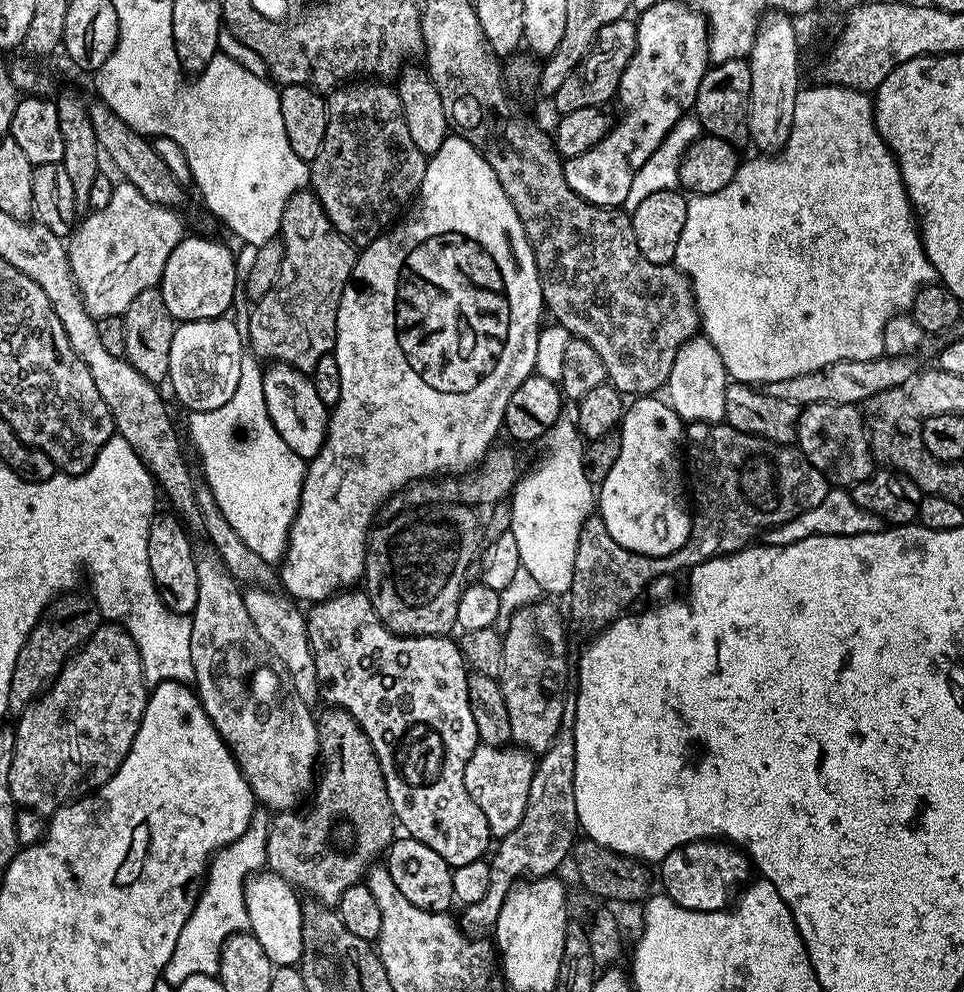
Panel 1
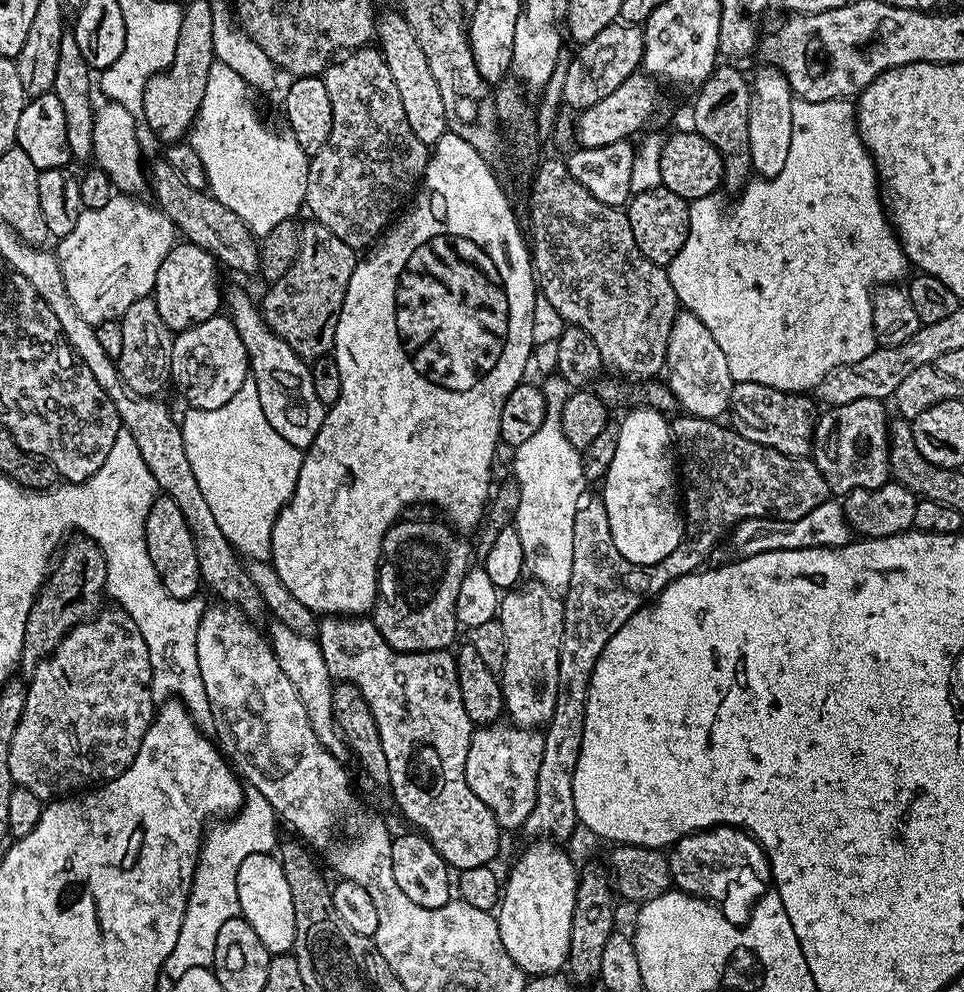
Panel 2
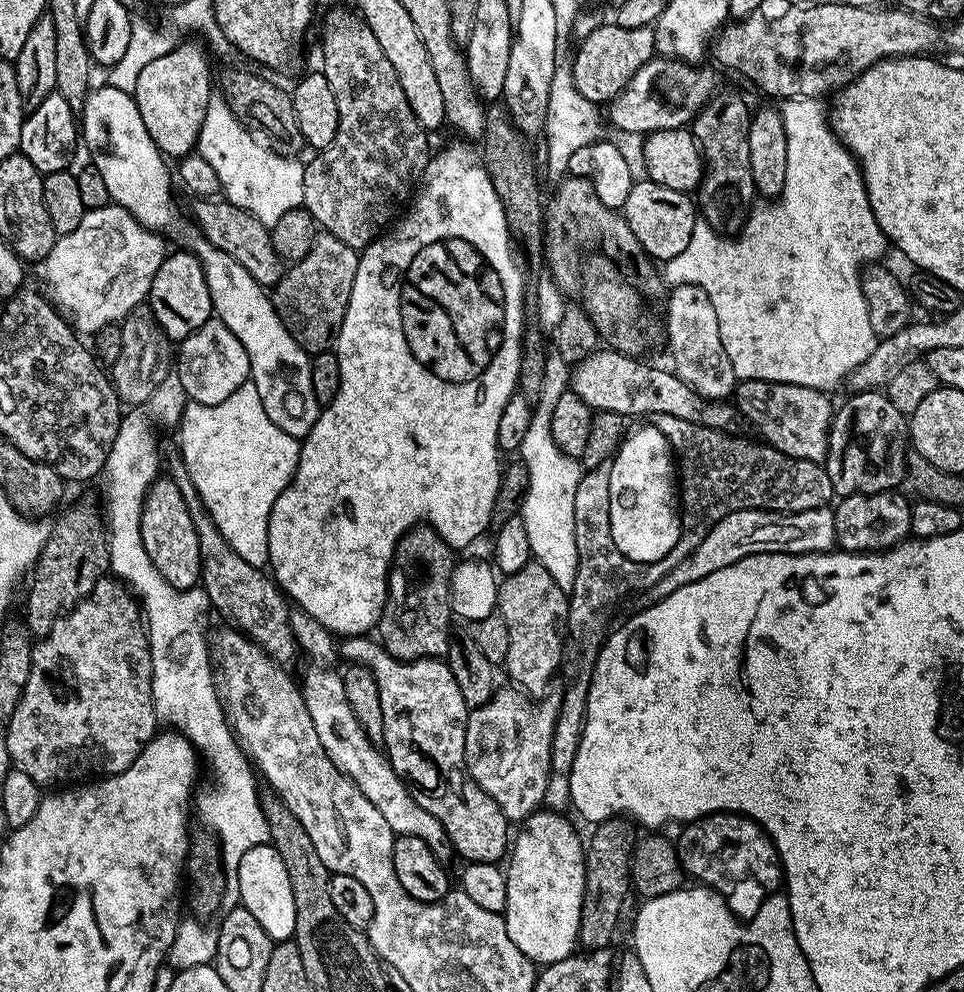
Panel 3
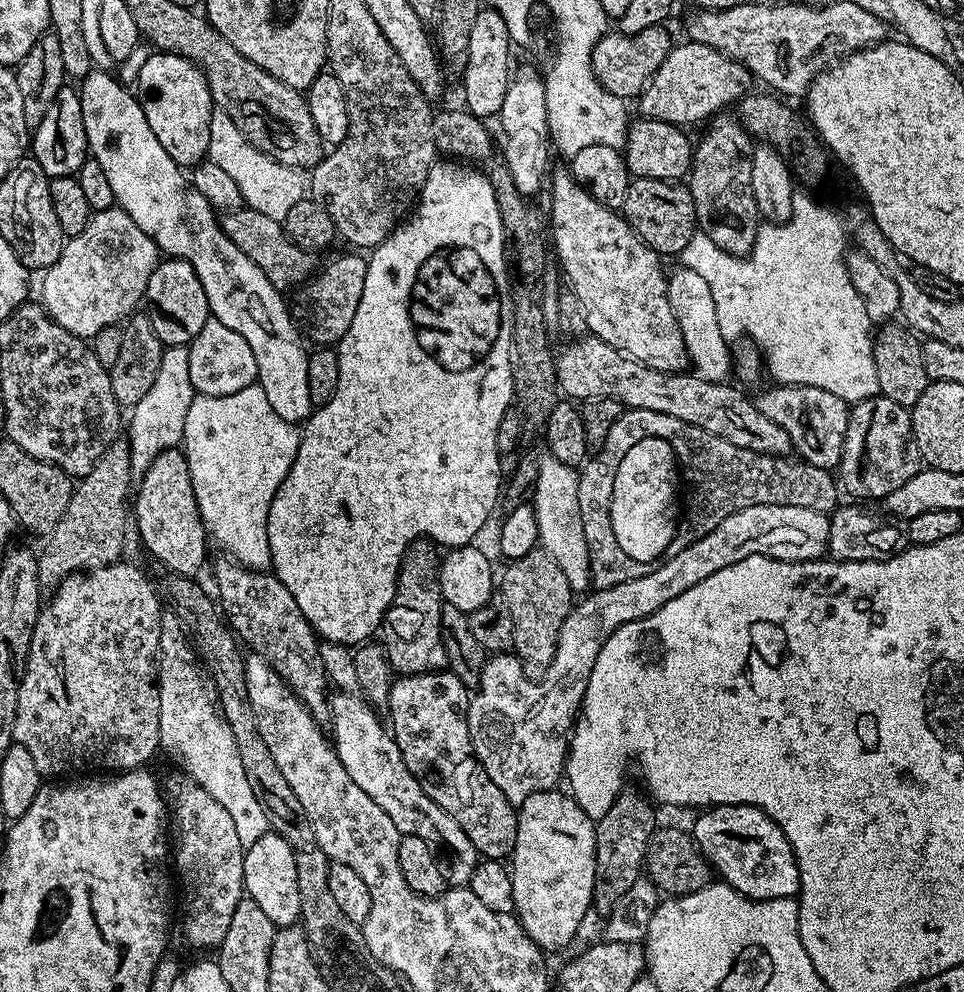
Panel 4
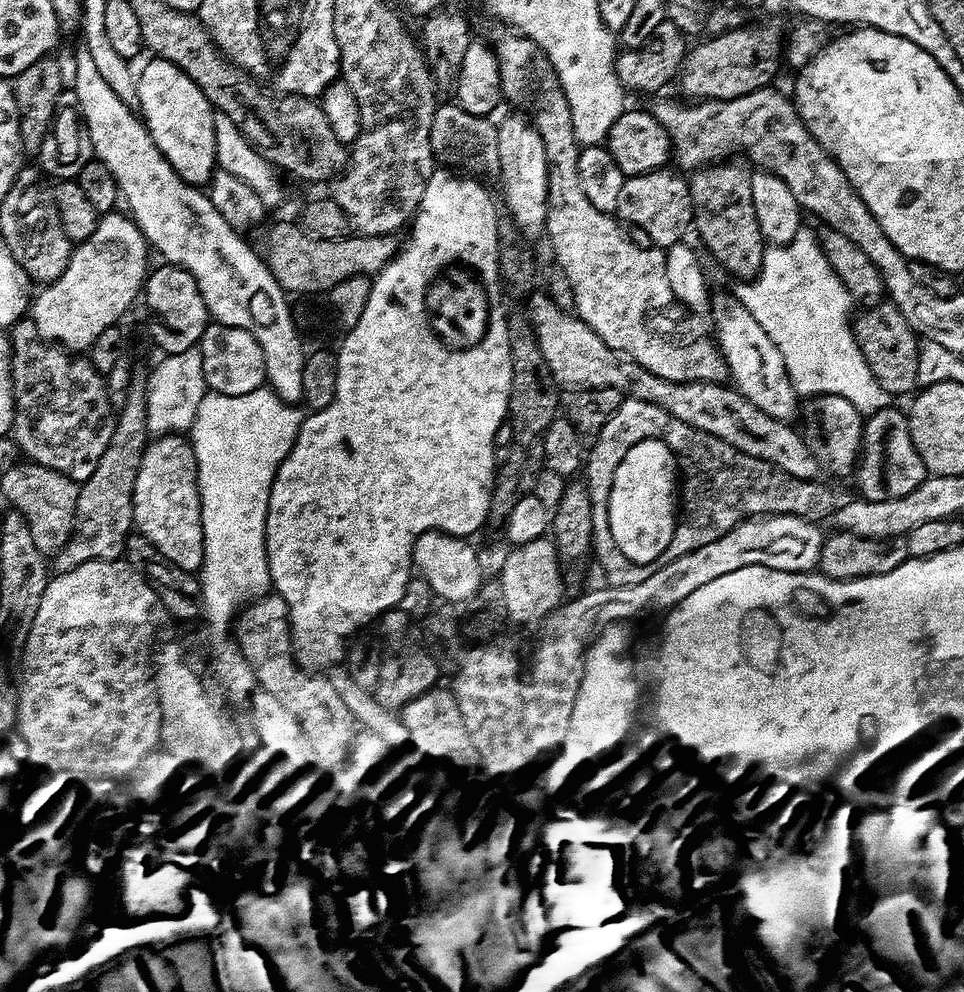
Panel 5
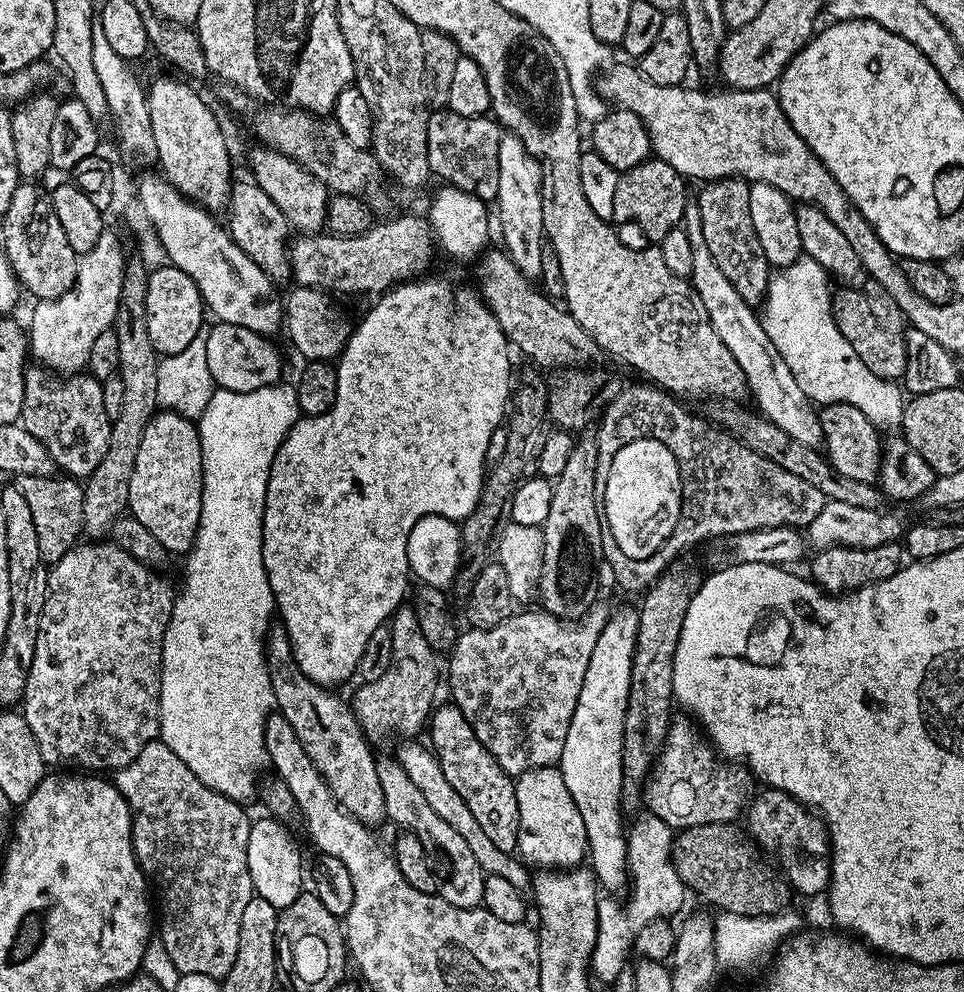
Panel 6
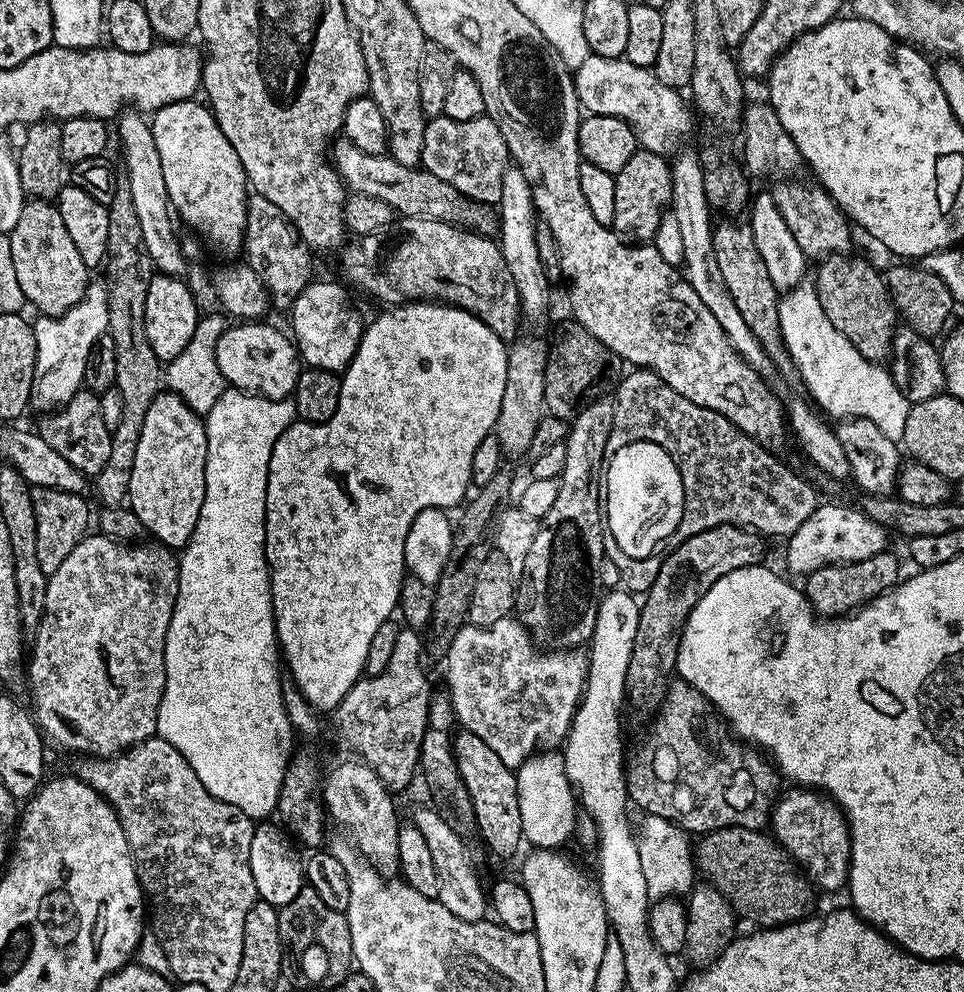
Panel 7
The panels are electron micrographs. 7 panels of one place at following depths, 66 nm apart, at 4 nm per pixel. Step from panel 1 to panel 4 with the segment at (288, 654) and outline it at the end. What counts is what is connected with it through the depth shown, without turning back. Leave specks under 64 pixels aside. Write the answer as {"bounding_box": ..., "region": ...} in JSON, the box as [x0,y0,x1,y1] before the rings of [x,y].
{"bounding_box":[330,690,478,886],"region":[[[339,690],[331,693],[330,740],[335,747],[336,757],[342,762],[346,774],[350,774],[350,778],[354,778],[354,782],[358,782],[358,786],[362,786],[362,790],[366,790],[366,794],[370,794],[370,798],[374,798],[374,802],[378,802],[378,806],[386,810],[388,817],[394,821],[394,826],[398,826],[401,836],[421,836],[437,853],[445,852],[448,855],[448,861],[443,861],[442,864],[442,876],[449,885],[467,886],[478,863],[476,848],[470,842],[470,838],[466,838],[462,826],[458,826],[455,818],[424,793],[422,786],[416,781],[416,775],[406,766],[391,731],[385,725],[383,728],[379,718],[372,712],[375,712],[373,707],[359,695]]]}

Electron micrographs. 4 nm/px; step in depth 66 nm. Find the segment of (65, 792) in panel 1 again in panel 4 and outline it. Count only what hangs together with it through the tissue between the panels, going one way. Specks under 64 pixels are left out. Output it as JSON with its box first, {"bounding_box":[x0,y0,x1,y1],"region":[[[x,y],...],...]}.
{"bounding_box":[12,562,162,778],"region":[[[113,562],[102,566],[101,568],[94,568],[85,571],[83,574],[75,576],[67,576],[60,584],[57,584],[54,591],[51,593],[52,601],[45,603],[40,609],[36,625],[34,626],[34,634],[30,638],[30,650],[28,651],[28,661],[24,667],[24,677],[20,683],[18,690],[18,710],[14,714],[14,730],[12,731],[12,738],[15,743],[20,744],[30,754],[30,758],[34,760],[34,766],[40,772],[41,777],[48,778],[48,776],[60,776],[56,778],[64,778],[67,772],[80,772],[76,774],[116,774],[121,770],[136,770],[151,758],[155,752],[160,748],[160,690],[158,687],[158,653],[160,651],[160,629],[162,627],[162,611],[160,612],[160,602],[157,589],[135,568],[132,564],[124,564],[125,562]]]}

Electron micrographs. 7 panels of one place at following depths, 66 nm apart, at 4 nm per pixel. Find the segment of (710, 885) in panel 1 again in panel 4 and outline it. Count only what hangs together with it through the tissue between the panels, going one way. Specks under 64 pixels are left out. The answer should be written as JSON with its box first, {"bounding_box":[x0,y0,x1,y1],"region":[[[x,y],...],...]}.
{"bounding_box":[690,804,800,900],"region":[[[714,804],[701,811],[690,827],[690,835],[700,849],[711,871],[735,892],[748,899],[777,900],[795,897],[800,890],[800,871],[790,842],[782,830],[761,808],[749,804]]]}

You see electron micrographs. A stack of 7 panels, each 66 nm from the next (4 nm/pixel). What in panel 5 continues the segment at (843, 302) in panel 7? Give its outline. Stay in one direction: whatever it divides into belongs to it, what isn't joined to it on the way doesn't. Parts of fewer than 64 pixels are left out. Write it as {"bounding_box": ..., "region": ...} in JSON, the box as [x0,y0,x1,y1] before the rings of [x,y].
{"bounding_box":[852,302,920,398],"region":[[[881,302],[859,314],[861,316],[857,315],[852,324],[852,332],[862,350],[862,358],[866,358],[866,366],[870,366],[870,374],[878,378],[878,386],[882,386],[882,390],[886,390],[892,398],[915,393],[918,388],[920,340],[910,322],[902,318],[902,310],[891,302]]]}

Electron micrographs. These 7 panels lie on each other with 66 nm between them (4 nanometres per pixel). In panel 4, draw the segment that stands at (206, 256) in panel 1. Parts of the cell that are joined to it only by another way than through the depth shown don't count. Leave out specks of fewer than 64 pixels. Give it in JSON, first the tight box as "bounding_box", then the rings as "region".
{"bounding_box":[144,258,210,346],"region":[[[164,258],[157,263],[150,274],[150,282],[144,291],[144,300],[148,308],[146,314],[154,326],[154,334],[165,346],[187,346],[191,344],[198,330],[206,326],[210,318],[206,290],[194,274],[194,266],[185,260]]]}

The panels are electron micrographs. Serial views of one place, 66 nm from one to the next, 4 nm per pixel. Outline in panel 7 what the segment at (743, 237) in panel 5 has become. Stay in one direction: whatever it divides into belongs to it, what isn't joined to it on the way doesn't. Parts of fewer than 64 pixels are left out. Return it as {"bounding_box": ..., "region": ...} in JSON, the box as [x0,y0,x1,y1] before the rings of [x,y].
{"bounding_box":[712,218,798,380],"region":[[[724,218],[715,225],[712,230],[714,242],[714,255],[718,257],[718,266],[722,269],[722,279],[730,289],[730,298],[734,298],[734,304],[746,318],[746,326],[758,338],[758,342],[764,347],[769,361],[788,380],[796,380],[798,373],[796,363],[790,358],[788,347],[784,345],[782,330],[780,329],[780,301],[782,293],[770,282],[770,273],[766,265],[762,263],[762,254],[758,254],[758,246],[754,246],[754,234],[747,223],[735,224],[735,219]]]}

